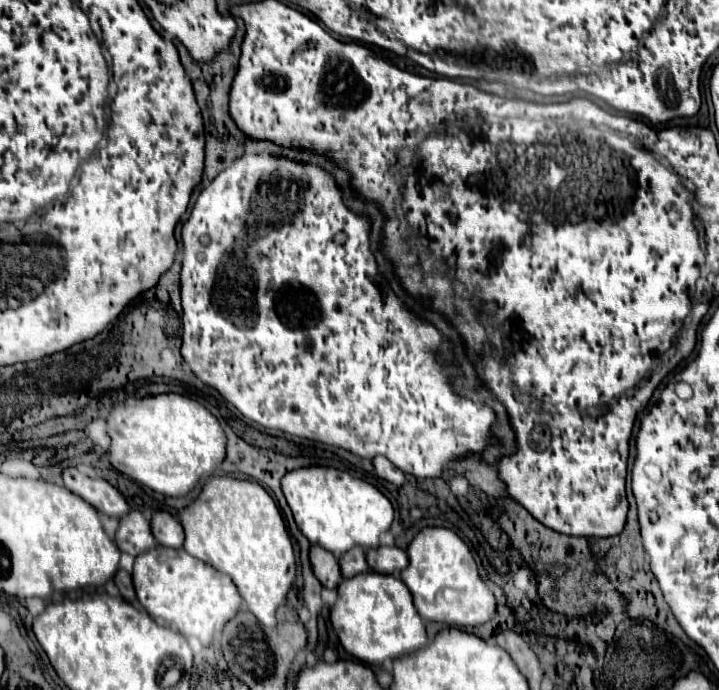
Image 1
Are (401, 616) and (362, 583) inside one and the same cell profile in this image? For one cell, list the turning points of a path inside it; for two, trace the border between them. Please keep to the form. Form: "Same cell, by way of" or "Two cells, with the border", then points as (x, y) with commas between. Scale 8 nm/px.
Same cell, by way of (406, 612), (390, 582)

